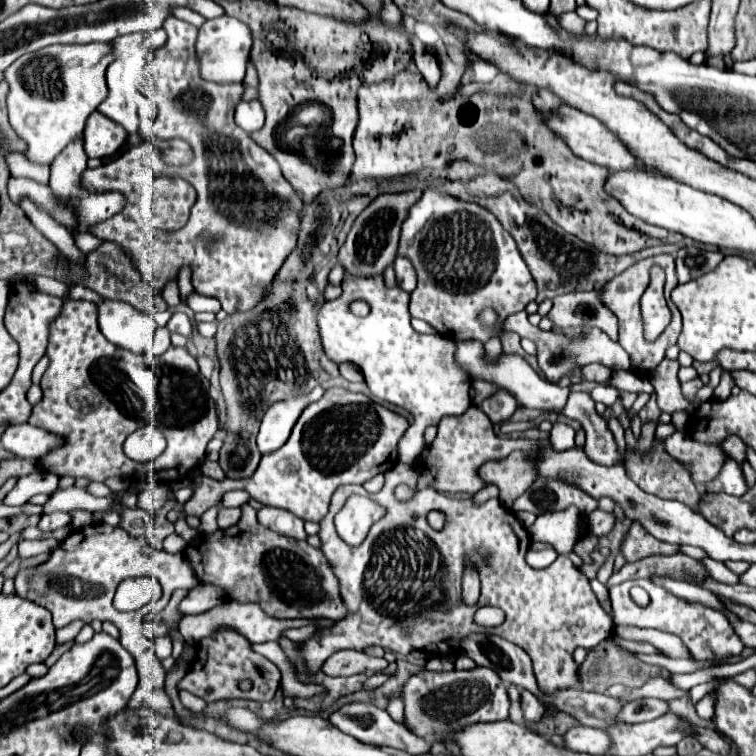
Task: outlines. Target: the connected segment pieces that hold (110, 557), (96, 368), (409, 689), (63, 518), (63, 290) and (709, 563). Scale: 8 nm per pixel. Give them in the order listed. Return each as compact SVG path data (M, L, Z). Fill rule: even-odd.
M91 524L75 530L57 546L57 550L51 552L47 562L19 570L13 582L17 596L31 600L51 612L55 628L63 628L75 620L85 624L99 620L121 626L123 614L117 612L111 602L117 586L123 580L135 576L155 576L163 588L161 600L149 602L145 608L165 608L173 590L191 590L199 584L189 560L183 554L153 550L145 538L131 538L125 530L107 524Z
M67 300L63 302L63 308L61 308L61 314L49 324L49 346L47 346L47 356L49 356L49 366L43 374L43 380L41 380L41 390L43 390L43 398L39 404L33 406L33 414L29 418L29 424L33 426L39 426L39 428L45 428L45 430L51 430L55 434L61 434L65 438L65 446L61 450L53 450L49 452L47 456L43 456L43 464L57 476L73 476L73 478L81 478L81 476L87 476L93 480L93 472L101 472L101 482L105 478L111 478L111 476L131 476L133 474L133 468L123 472L121 468L121 446L123 446L123 440L135 432L137 428L145 426L145 424L153 424L161 430L165 430L165 436L167 436L167 450L159 456L159 460L153 462L153 470L159 472L159 476L165 480L165 482L173 482L173 480L179 480L183 478L185 474L189 474L197 464L201 464L205 460L205 448L209 444L209 440L213 438L213 434L217 432L217 414L215 414L215 404L213 404L213 398L207 394L209 392L209 382L205 376L201 376L199 372L199 366L197 366L197 360L187 352L187 348L175 348L171 346L163 356L137 356L133 352L125 352L123 348L117 348L115 344L109 344L109 340L105 340L105 336L101 334L99 326L97 326L97 304L93 302L81 302L81 300Z
M477 666L473 670L429 672L423 670L409 678L403 688L405 720L413 734L431 736L445 742L455 730L473 722L497 722L509 716L509 696L499 674L491 668Z
M51 512L51 514L41 516L39 528L41 530L57 530L61 526L67 526L69 522L71 522L71 514L69 512Z
M37 278L37 284L47 286L45 290L47 290L49 294L53 294L53 296L59 296L61 300L65 300L65 298L69 296L69 288L67 288L65 284L57 282L57 280L43 280L43 278Z
M703 558L699 560L703 564L703 568L715 578L715 580L725 580L725 584L737 584L737 574L733 574L729 568L725 568L723 562L711 560L711 558Z

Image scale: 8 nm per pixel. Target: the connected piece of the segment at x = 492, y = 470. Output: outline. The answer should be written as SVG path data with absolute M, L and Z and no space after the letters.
M513 452L509 458L499 462L487 462L479 470L481 478L499 488L499 502L511 510L513 502L525 492L535 480L535 462L527 454Z

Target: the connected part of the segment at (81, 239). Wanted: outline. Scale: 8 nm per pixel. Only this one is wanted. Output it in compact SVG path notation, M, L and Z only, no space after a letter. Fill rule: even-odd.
M73 234L73 240L81 252L91 252L93 248L97 248L97 244L101 244L101 240L93 234Z

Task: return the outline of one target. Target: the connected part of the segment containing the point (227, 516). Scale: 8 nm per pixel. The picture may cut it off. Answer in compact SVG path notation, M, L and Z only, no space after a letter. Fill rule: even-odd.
M221 508L221 510L219 510L219 516L217 516L219 528L225 530L225 528L237 524L239 518L241 518L241 510L239 510L239 508Z

